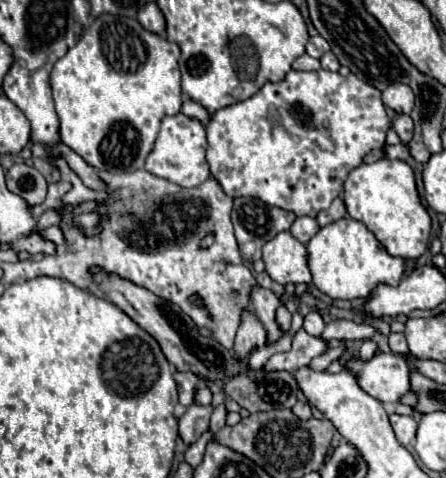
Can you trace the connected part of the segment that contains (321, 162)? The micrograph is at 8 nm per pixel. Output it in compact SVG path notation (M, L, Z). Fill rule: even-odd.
M323 68L317 72L291 70L279 82L265 82L251 98L211 114L207 124L207 162L211 174L219 180L227 196L251 196L297 216L315 218L317 212L327 210L329 204L343 194L347 174L363 162L363 156L385 146L389 128L391 122L381 92L359 80L355 74L343 78L339 72Z

